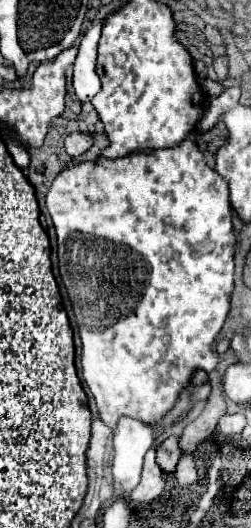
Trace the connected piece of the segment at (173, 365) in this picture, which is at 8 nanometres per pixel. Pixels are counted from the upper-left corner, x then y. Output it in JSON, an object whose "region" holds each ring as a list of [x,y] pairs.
{"region":[[[195,132],[185,138],[185,142],[153,152],[135,152],[117,160],[97,158],[81,162],[77,166],[65,168],[47,192],[47,210],[53,220],[59,244],[59,274],[69,292],[75,320],[79,326],[79,336],[83,344],[81,354],[81,372],[83,378],[95,396],[101,420],[115,430],[119,418],[129,416],[145,422],[149,426],[157,424],[177,402],[181,390],[191,382],[195,370],[211,372],[219,364],[221,356],[213,352],[213,340],[221,332],[223,322],[229,312],[229,302],[233,294],[233,254],[235,254],[235,234],[231,224],[231,204],[229,204],[229,186],[227,182],[205,164],[201,150],[195,144]]]}

